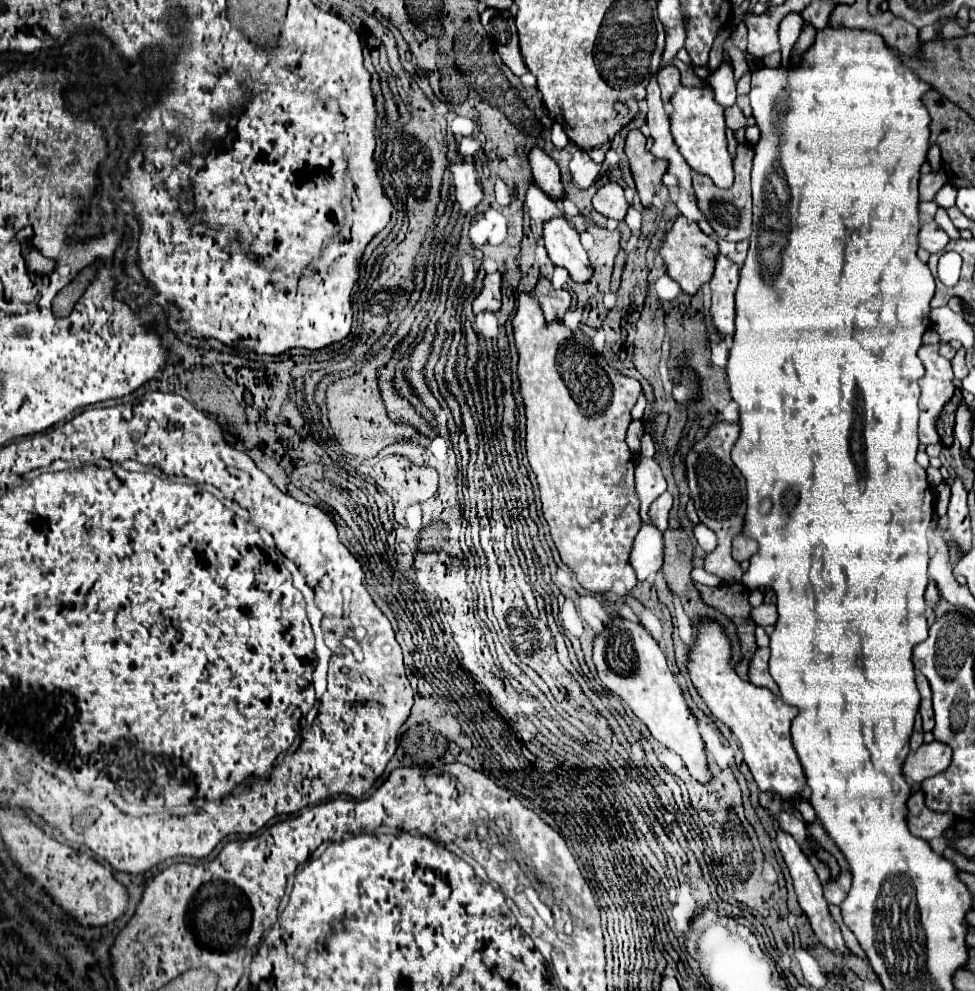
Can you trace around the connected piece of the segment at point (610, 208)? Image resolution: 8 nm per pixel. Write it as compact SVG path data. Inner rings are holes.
M609 182L605 186L601 186L597 190L597 194L593 196L593 208L607 216L607 218L615 218L615 220L623 220L627 214L627 200L623 194L623 188L617 182Z

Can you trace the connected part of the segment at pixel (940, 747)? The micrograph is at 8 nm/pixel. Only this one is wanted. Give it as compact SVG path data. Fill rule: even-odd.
M941 742L923 744L917 752L909 754L903 764L903 776L913 782L921 784L923 780L937 776L943 772L951 762L951 748Z

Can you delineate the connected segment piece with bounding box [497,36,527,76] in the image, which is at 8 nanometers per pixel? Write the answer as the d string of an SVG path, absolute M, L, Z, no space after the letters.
M515 36L509 38L505 46L501 44L497 50L499 50L499 54L501 54L501 60L507 64L507 68L509 68L515 76L521 76L521 74L527 72L527 66L523 64L523 58L521 58L519 48L517 48L517 40L515 40Z

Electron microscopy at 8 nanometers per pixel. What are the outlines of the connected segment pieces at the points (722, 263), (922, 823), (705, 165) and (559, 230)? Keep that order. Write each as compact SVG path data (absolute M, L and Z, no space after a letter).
M717 254L715 274L711 286L711 320L721 334L735 330L735 290L739 280L739 266L725 254Z
M915 792L909 796L907 800L907 826L911 828L911 834L917 836L917 838L923 838L923 840L933 840L933 838L939 838L953 822L953 814L939 814L939 812L933 812L925 806L923 802L923 794L921 792Z
M679 86L671 96L671 110L671 134L687 164L695 172L709 176L719 188L729 188L733 184L733 164L725 140L723 106L713 100L713 92L709 88Z
M551 218L543 224L543 240L549 260L555 266L567 268L575 282L587 282L593 274L587 252L579 242L575 228L567 224L565 218Z

